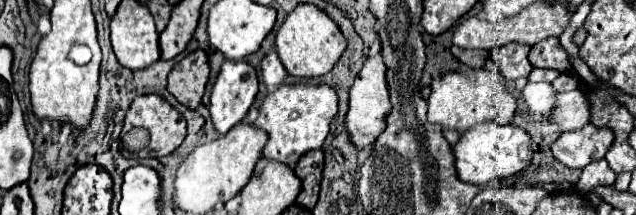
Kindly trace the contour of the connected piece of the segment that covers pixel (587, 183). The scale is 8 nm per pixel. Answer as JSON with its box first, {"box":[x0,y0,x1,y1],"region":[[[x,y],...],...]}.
{"box":[576,159,616,193],"region":[[[600,159],[600,161],[594,161],[582,169],[576,189],[582,193],[590,193],[594,187],[612,185],[614,181],[616,181],[616,173],[606,165],[604,159]]]}

